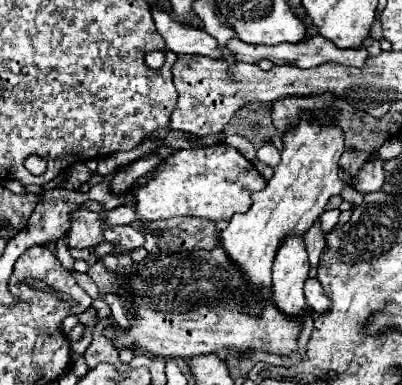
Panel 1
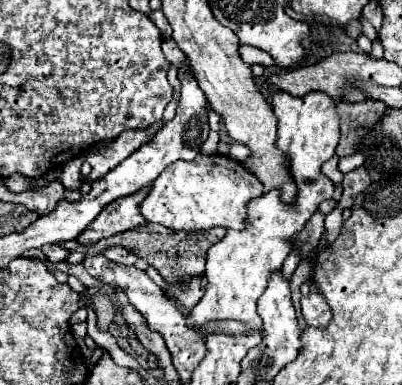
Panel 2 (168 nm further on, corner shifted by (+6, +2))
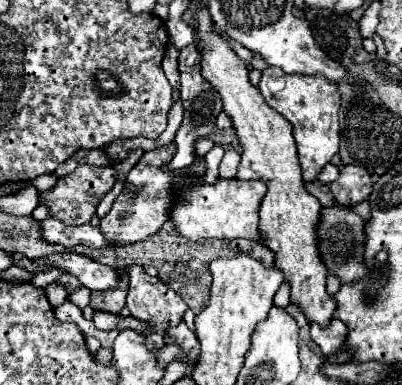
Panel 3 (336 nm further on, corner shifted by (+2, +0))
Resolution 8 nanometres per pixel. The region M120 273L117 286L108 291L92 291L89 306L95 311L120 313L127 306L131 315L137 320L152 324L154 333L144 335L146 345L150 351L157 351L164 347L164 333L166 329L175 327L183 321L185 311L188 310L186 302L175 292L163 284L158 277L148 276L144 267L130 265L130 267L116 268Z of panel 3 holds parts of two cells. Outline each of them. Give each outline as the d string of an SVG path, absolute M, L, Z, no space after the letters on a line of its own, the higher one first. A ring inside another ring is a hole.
M130 265L128 271L130 282L126 297L126 306L134 318L152 324L154 333L146 333L144 338L150 351L157 351L164 347L164 333L166 329L175 327L183 321L183 316L185 311L188 310L188 306L177 292L168 288L158 277L148 276L144 271L144 267Z
M128 267L116 268L120 273L117 286L108 291L92 291L89 306L95 311L120 313L126 306L126 297L129 289L130 276Z

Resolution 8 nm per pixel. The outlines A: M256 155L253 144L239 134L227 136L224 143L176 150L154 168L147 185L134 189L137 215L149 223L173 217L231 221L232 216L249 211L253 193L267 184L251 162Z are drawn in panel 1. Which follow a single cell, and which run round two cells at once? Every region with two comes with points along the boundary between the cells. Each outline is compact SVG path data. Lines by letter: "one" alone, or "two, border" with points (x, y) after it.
A: two, border (223, 143), (233, 146), (250, 161)

